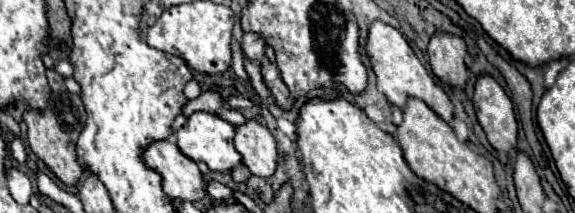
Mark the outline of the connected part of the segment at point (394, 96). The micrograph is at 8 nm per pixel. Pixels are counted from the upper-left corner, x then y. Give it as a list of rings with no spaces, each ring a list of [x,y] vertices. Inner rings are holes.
[[[374,21],[370,25],[368,39],[366,39],[366,53],[370,57],[370,65],[372,65],[372,71],[376,75],[376,87],[378,87],[380,93],[386,95],[386,99],[392,105],[404,107],[404,103],[406,103],[408,97],[418,97],[438,117],[442,117],[446,123],[452,121],[452,103],[450,103],[448,95],[444,93],[444,89],[440,87],[440,83],[434,81],[434,77],[428,75],[426,67],[418,61],[418,57],[414,55],[412,47],[408,45],[408,41],[402,37],[400,31],[396,31],[388,23]]]

